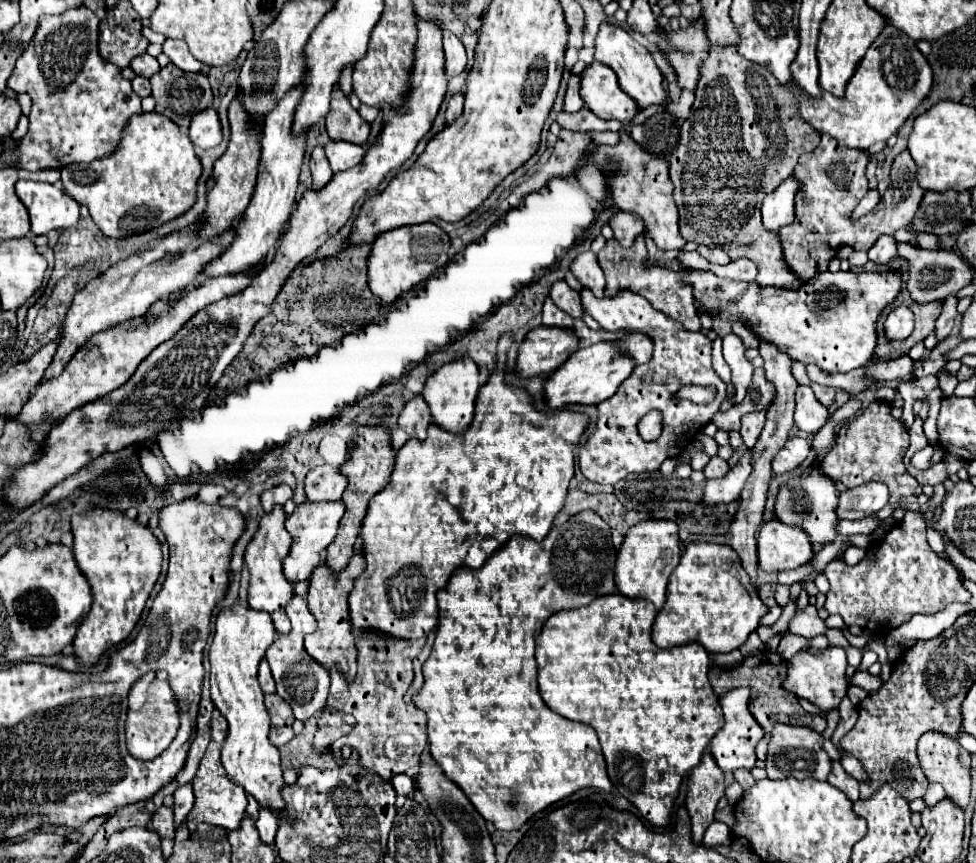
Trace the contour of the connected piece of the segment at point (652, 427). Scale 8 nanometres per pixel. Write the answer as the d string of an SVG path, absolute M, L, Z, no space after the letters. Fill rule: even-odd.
M657 409L649 411L649 413L639 421L639 425L637 425L641 439L643 439L643 441L655 441L655 439L661 435L661 431L663 431L663 423L661 423L661 421L663 421L663 419L660 411Z

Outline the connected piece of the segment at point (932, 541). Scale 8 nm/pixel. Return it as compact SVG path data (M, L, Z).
M942 503L936 507L932 519L927 523L926 537L930 547L937 553L937 555L940 557L945 557L945 559L949 559L948 555L945 553L943 538L941 534L933 527L942 511L941 504Z

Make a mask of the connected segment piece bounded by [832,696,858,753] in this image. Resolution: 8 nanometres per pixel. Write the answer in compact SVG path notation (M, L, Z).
M848 696L844 697L840 706L840 721L832 736L832 742L835 748L841 751L847 751L840 745L840 740L843 738L855 725L858 718L857 707L849 700Z

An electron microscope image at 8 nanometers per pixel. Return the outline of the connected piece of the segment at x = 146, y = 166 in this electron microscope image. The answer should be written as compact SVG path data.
M139 113L129 119L125 127L125 139L109 157L95 159L91 163L73 163L61 169L61 181L65 191L79 203L87 205L89 215L107 237L127 237L145 233L153 227L167 223L183 215L195 203L195 183L201 175L201 163L193 151L191 139L169 119L157 113Z

